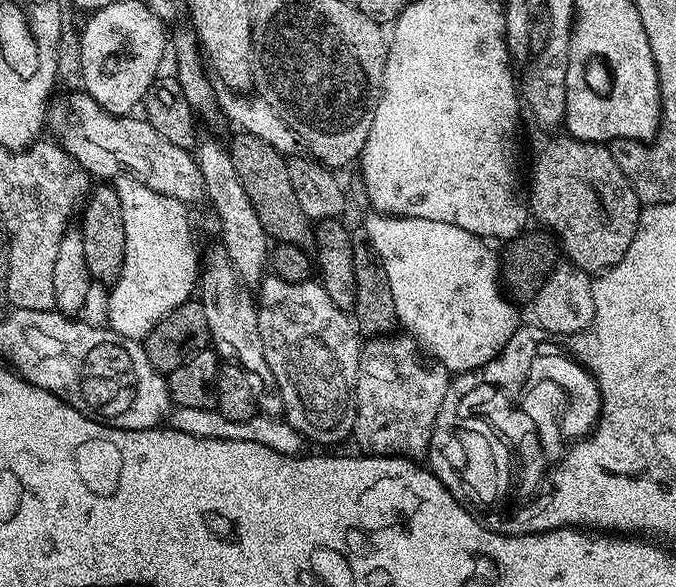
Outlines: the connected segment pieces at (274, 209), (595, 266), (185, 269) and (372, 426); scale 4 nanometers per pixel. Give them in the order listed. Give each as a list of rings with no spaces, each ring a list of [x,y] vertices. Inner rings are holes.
[[[237,131],[235,135],[230,143],[234,170],[238,170],[242,186],[246,186],[246,195],[254,206],[254,214],[258,214],[258,222],[262,222],[265,234],[281,244],[311,249],[314,244],[314,224],[306,214],[302,214],[302,206],[298,206],[298,194],[294,194],[294,185],[290,183],[288,160],[274,150],[274,146],[266,146],[262,138],[254,138],[254,134]]]
[[[561,134],[557,140],[552,140],[540,152],[540,157],[536,160],[536,169],[532,172],[532,196],[530,192],[530,216],[533,221],[536,220],[541,229],[547,230],[558,241],[559,251],[562,253],[563,259],[574,265],[576,268],[589,274],[599,274],[609,268],[612,268],[626,254],[626,250],[630,250],[630,242],[634,242],[634,234],[638,230],[638,222],[642,211],[642,202],[638,198],[638,194],[633,190],[632,184],[624,175],[618,166],[616,157],[611,147],[603,144],[595,144],[594,142],[586,142],[585,140],[575,140],[573,136]]]
[[[127,174],[115,177],[114,187],[126,226],[126,250],[122,274],[108,293],[107,327],[131,340],[143,341],[170,310],[193,299],[202,260],[196,257],[196,244],[192,241],[189,205],[166,194],[158,194],[135,176]]]
[[[408,334],[373,336],[363,341],[356,375],[356,417],[352,436],[357,449],[374,456],[428,455],[432,428],[448,396],[450,373]]]

